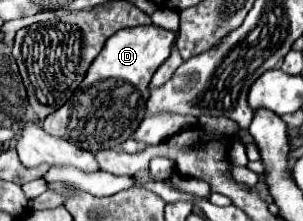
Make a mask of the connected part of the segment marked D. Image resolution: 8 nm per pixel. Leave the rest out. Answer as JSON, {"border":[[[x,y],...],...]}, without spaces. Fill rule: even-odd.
{"border":[[[156,25],[126,27],[114,33],[90,65],[82,85],[74,91],[70,101],[44,119],[42,129],[48,135],[74,141],[74,145],[92,153],[122,145],[134,135],[140,121],[146,117],[150,77],[168,59],[174,37],[172,31]]]}

